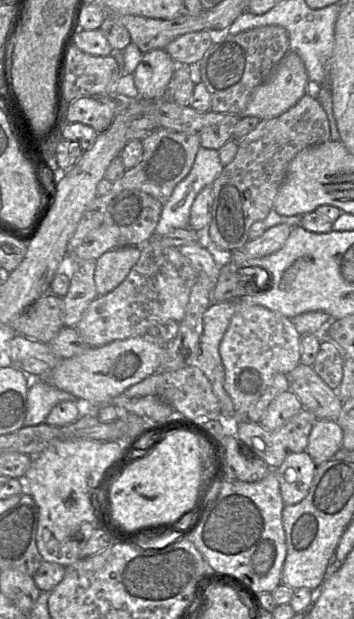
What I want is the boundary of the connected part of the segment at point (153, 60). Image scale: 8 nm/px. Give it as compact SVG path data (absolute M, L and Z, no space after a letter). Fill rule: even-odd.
M153 49L144 53L132 74L140 97L163 99L176 67L177 63L165 49Z

